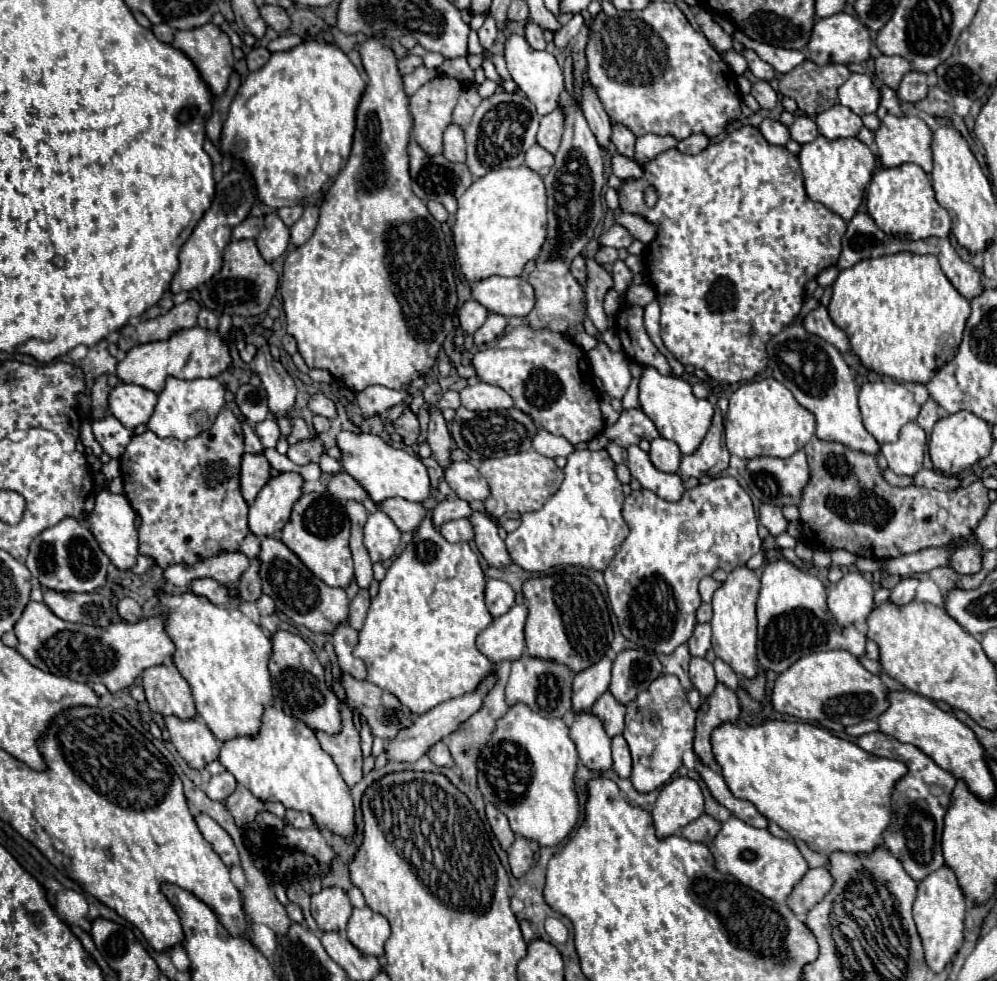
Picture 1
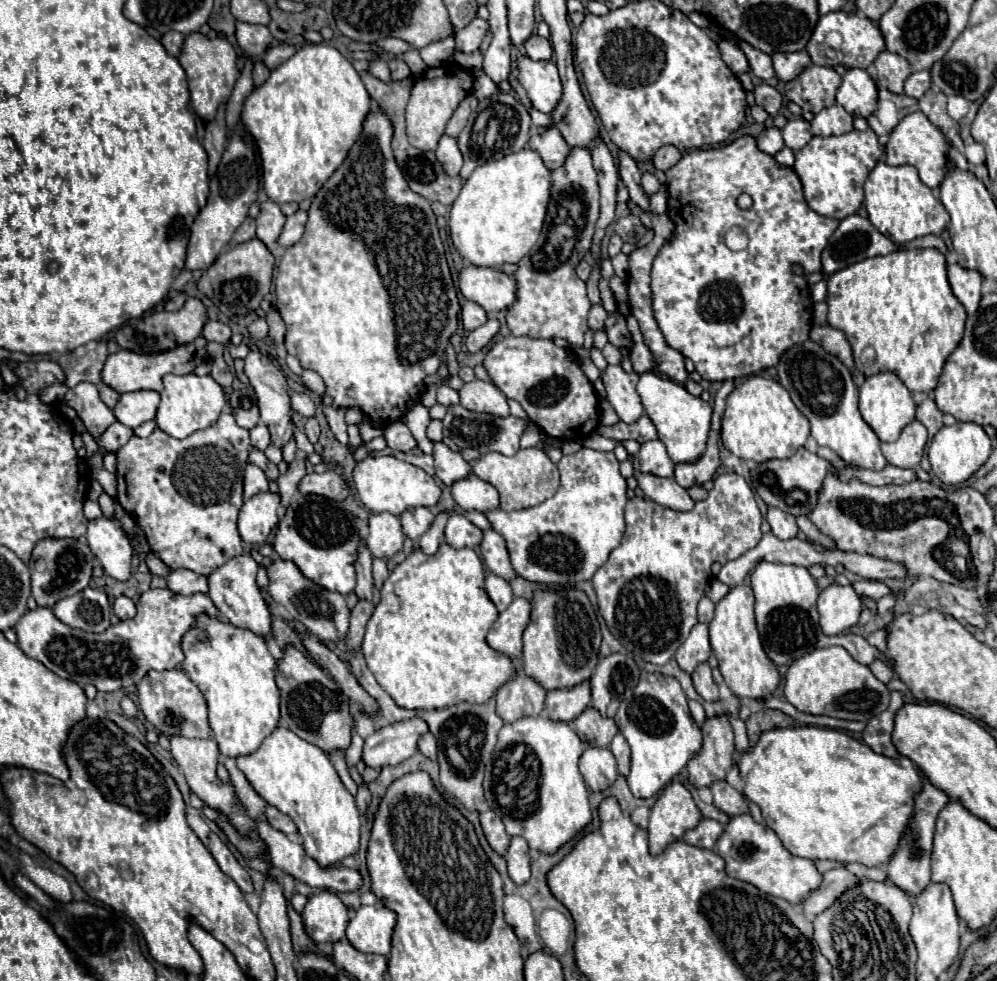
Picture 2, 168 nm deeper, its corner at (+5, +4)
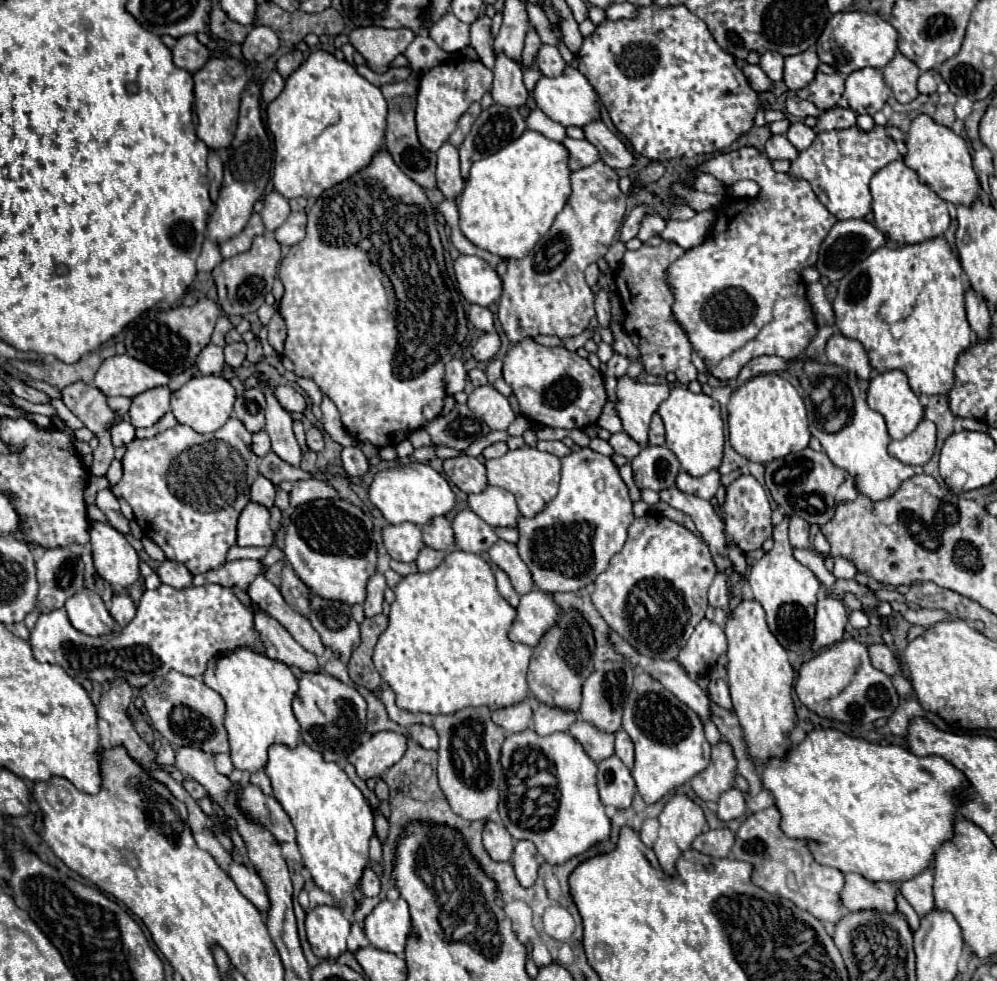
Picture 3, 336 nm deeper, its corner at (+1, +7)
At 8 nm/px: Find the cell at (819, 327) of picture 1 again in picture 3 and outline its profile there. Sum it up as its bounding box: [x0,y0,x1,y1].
[826,335,870,379]

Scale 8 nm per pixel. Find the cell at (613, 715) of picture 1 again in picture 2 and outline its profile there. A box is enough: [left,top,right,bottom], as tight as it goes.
[574,706,618,748]

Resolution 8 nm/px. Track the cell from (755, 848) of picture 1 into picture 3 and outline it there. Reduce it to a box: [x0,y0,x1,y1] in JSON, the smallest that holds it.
[730,807,846,923]

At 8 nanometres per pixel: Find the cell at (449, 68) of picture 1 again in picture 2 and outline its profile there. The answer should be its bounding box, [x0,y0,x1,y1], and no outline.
[454,18,488,52]

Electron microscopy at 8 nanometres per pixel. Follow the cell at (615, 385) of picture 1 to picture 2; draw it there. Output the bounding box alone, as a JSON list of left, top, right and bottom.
[602,364,644,424]

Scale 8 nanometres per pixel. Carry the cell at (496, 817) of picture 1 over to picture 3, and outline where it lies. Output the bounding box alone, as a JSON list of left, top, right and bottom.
[482,821,514,861]

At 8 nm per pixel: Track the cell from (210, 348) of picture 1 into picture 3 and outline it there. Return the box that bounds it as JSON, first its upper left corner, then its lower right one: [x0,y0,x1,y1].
[94,355,170,397]

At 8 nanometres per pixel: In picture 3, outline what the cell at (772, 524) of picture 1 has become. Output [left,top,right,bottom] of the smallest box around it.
[790,517,812,549]

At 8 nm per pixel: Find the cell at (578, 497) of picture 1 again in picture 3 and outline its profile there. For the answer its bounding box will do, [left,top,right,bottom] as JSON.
[518,447,634,593]

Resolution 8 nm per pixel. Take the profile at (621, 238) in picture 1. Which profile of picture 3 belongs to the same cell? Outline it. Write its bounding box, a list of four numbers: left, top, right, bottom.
[638,215,666,241]

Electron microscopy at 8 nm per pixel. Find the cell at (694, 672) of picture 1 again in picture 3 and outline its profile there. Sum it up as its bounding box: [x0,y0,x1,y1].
[710,681,732,711]

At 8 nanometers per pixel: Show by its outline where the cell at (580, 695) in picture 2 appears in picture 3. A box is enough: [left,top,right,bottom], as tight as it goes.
[532,705,576,735]

